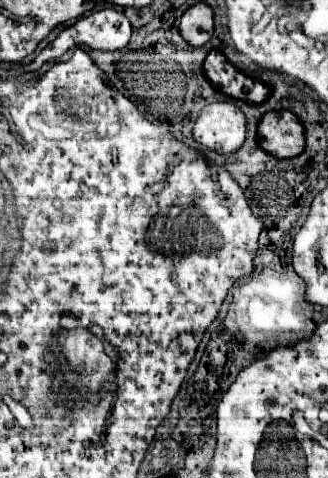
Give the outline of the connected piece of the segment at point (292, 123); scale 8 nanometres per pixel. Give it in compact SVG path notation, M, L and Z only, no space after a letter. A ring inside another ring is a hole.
M268 112L258 124L260 146L276 158L294 158L304 152L304 126L292 112Z

